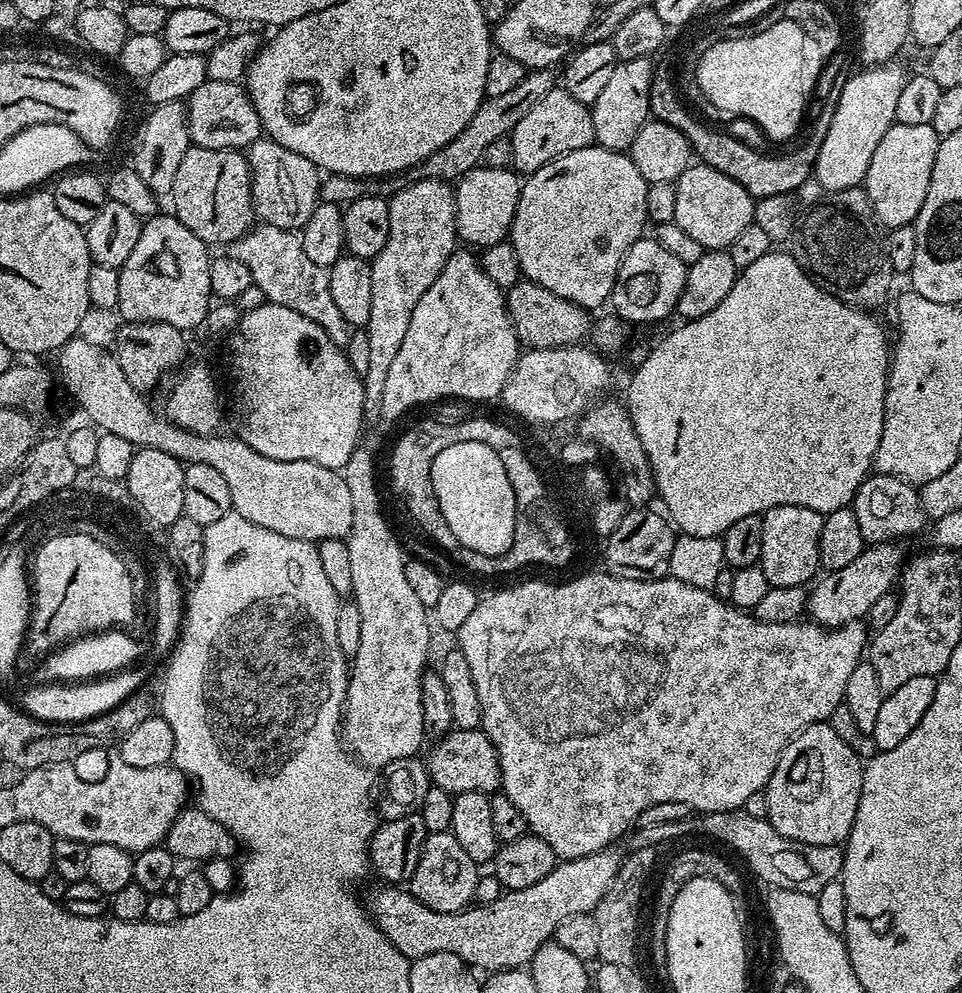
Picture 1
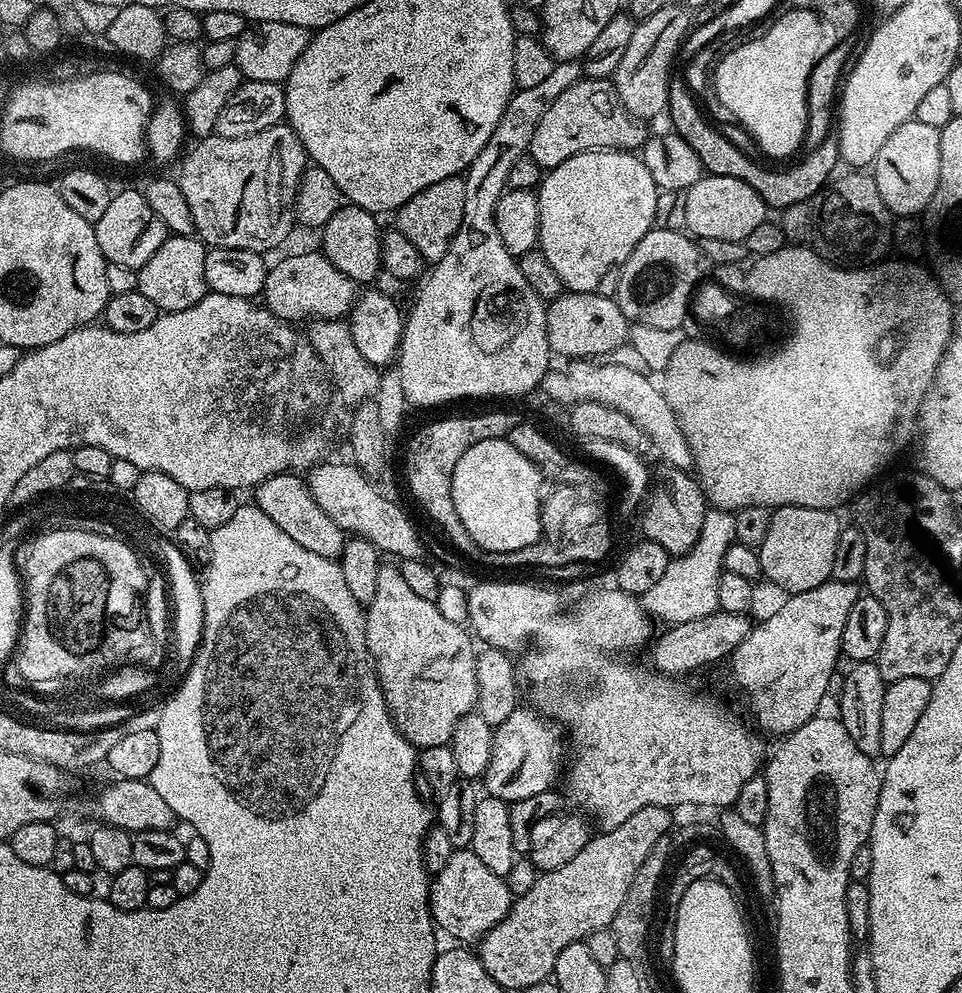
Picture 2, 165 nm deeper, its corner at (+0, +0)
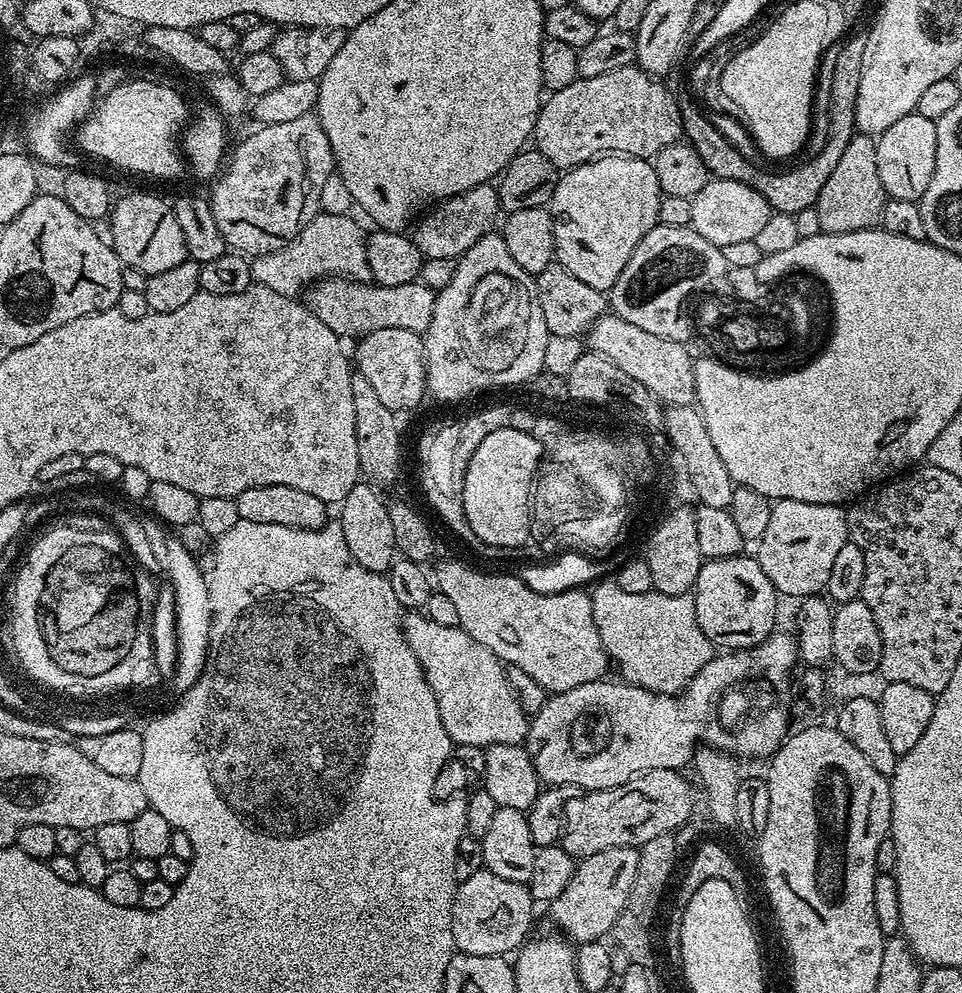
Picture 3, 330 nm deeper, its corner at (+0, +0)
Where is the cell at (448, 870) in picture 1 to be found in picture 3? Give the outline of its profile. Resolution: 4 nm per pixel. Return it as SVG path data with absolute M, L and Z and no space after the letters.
M481 870L457 884L452 907L452 929L457 953L507 957L529 939L534 901L527 884L498 878L498 874Z

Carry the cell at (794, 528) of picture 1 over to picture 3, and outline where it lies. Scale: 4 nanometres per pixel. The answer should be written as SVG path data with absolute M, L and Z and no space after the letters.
M778 500L773 503L766 534L762 534L760 549L755 549L754 555L781 597L819 596L828 587L838 550L849 540L848 514L841 505Z

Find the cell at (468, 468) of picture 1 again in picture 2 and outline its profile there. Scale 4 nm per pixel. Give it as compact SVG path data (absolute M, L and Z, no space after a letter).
M507 439L484 441L471 446L459 458L452 476L454 510L480 548L486 546L516 546L535 538L536 492L527 475L526 462Z

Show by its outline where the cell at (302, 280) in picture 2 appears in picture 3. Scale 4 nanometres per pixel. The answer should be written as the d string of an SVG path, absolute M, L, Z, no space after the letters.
M330 276L315 281L305 293L304 302L316 318L322 320L326 326L341 338L352 337L353 340L382 329L404 329L411 332L424 333L434 314L436 293L420 281L405 285L382 287L372 282L355 281L349 277Z

